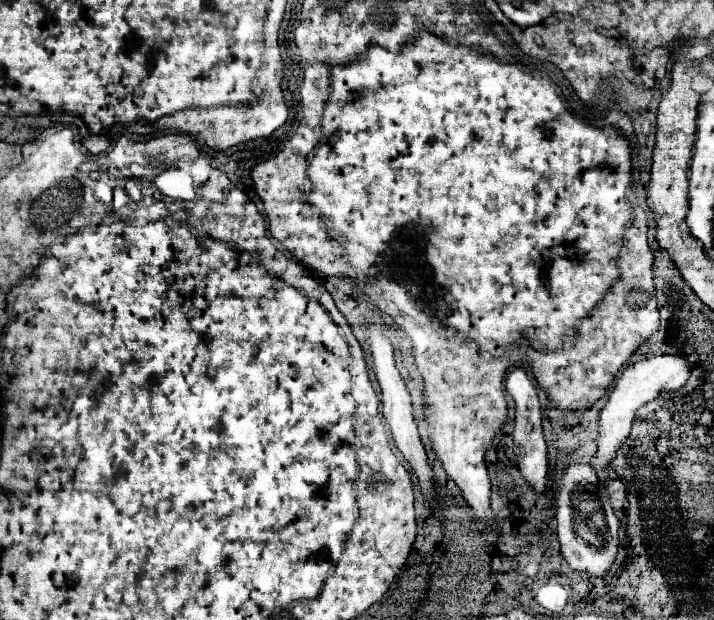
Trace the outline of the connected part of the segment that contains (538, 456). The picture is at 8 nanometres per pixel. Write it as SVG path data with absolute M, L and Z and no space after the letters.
M516 367L506 377L506 391L516 401L516 427L514 427L514 453L516 453L516 465L522 473L522 477L530 483L534 493L542 495L546 491L546 477L548 477L548 453L546 453L546 441L542 433L542 413L538 403L538 393L528 377L528 373L522 367Z

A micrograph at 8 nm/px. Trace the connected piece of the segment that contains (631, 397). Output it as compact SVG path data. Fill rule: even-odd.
M656 355L642 361L636 361L628 365L620 377L616 379L616 385L608 397L606 407L600 411L600 439L598 439L598 453L594 457L594 469L600 479L600 485L606 485L608 479L608 465L616 457L616 451L622 447L622 443L628 439L632 423L636 421L636 411L646 405L648 401L656 399L664 391L680 389L690 377L690 365L682 355Z

